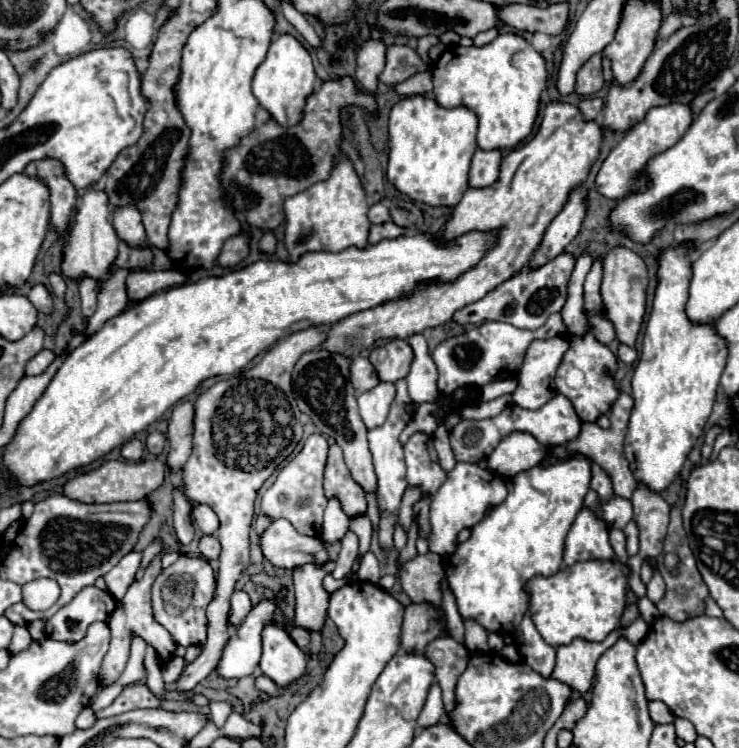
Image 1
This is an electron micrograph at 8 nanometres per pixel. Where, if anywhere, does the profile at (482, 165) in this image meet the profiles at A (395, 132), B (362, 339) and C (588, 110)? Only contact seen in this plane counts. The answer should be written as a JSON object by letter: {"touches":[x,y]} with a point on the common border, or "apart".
{"A":{"touches":[469,167]},"B":{"touches":[495,180]},"C":"apart"}

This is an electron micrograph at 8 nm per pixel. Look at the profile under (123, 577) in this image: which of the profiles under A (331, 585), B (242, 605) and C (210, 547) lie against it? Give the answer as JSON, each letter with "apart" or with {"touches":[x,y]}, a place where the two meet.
{"A":"apart","B":"apart","C":"apart"}

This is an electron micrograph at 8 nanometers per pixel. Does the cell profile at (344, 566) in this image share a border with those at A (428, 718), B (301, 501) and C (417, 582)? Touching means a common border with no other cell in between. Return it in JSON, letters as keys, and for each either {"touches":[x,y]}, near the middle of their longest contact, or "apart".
{"A":"apart","B":"apart","C":"apart"}

